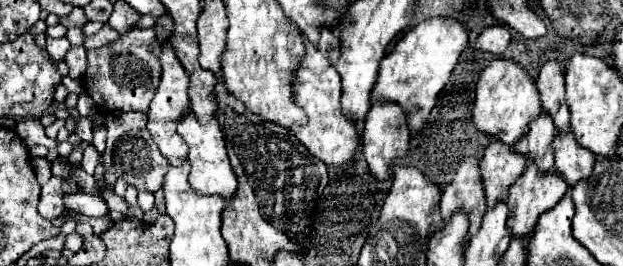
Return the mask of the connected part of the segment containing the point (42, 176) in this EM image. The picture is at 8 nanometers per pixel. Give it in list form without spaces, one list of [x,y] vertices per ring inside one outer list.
[[[33,157],[31,158],[31,164],[35,170],[37,181],[40,185],[46,184],[51,179],[51,165],[46,158]]]

